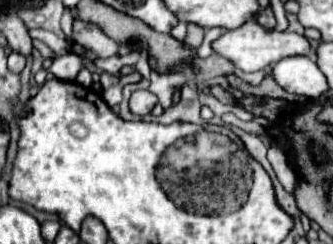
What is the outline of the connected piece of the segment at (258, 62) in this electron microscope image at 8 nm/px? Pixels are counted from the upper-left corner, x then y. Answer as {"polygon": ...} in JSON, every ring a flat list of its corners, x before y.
{"polygon":[[248,20,244,22,240,28,234,30,226,30,222,32,214,42,212,42,212,50,224,58,228,58,234,66,238,66,244,72,258,72,264,70,268,64,278,62,286,56,296,56,296,54,308,54,310,46,308,40,300,34,294,32,276,32,276,30,266,30,262,28,256,20]]}

